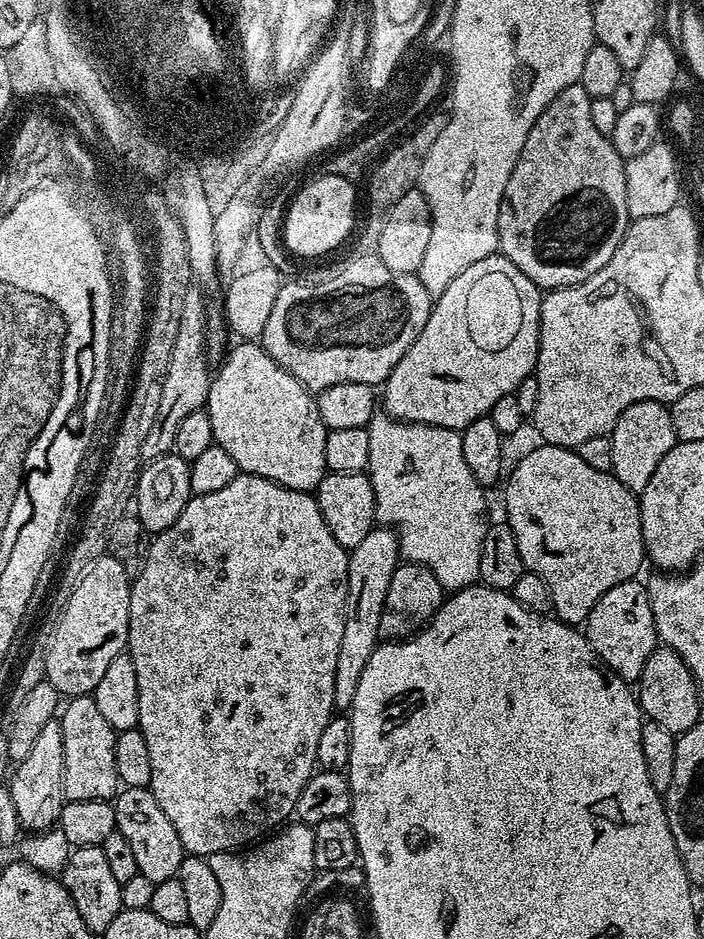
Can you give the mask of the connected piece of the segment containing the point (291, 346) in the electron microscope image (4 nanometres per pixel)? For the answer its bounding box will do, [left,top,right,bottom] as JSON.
[262,254,434,394]

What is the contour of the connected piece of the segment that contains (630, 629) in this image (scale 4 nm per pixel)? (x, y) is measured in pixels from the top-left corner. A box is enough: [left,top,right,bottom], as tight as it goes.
[584,578,658,682]

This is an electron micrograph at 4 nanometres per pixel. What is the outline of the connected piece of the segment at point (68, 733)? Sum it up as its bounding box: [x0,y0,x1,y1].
[59,695,118,801]

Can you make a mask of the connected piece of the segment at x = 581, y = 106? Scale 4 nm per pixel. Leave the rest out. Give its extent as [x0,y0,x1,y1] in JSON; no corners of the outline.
[498,82,630,290]

